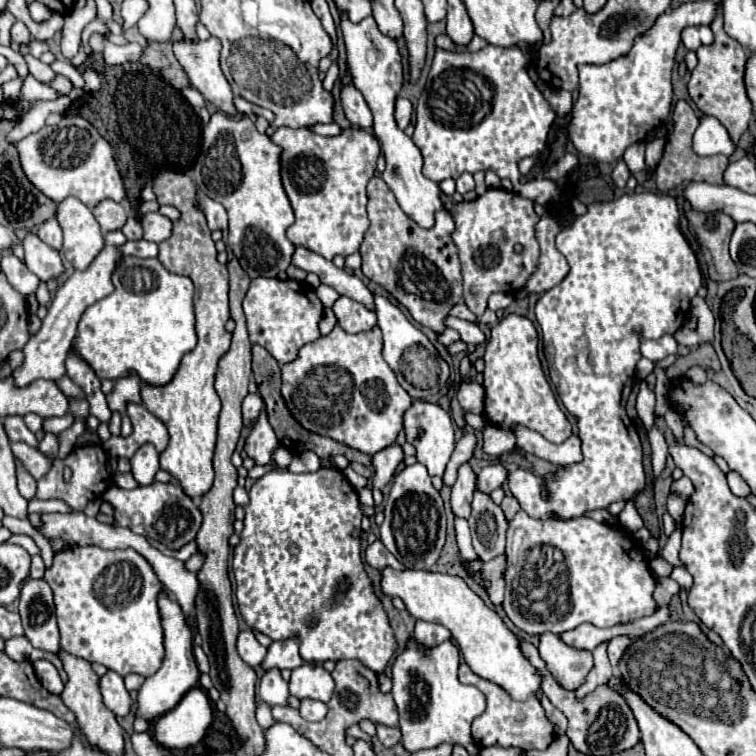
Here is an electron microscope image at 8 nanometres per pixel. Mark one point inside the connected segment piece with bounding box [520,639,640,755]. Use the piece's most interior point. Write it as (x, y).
(600, 724)

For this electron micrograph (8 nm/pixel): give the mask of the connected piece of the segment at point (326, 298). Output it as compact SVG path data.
M320 284L316 289L314 289L318 298L322 301L325 307L332 308L336 299L340 297L340 295L330 286Z

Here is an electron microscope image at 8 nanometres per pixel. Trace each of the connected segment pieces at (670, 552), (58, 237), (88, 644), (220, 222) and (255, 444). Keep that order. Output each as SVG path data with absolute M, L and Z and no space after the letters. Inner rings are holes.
M676 528L675 531L669 537L669 540L667 540L664 547L661 549L660 554L670 564L678 567L684 567L683 563L680 561L678 557L679 550L681 547L680 537L681 537L681 530L678 530L678 528Z
M52 217L48 221L44 221L40 227L38 227L38 237L48 243L50 247L54 249L60 249L62 247L62 229L58 225L58 221Z
M94 545L66 547L54 555L52 565L44 571L44 581L54 591L56 619L60 627L60 647L66 653L78 655L90 663L106 665L122 677L130 673L148 677L158 671L164 659L164 635L156 607L156 595L164 585L158 581L150 563L142 555L138 555L134 549L106 551Z
M202 193L198 195L198 203L204 205L204 215L206 215L206 219L208 219L210 231L216 231L216 229L224 231L224 229L228 227L228 217L226 217L226 211L224 211L224 207L222 207L220 203L208 199L208 197L202 195Z
M262 407L258 419L250 427L250 435L246 437L244 451L248 453L248 457L252 457L256 461L256 465L266 465L266 463L272 463L270 451L274 447L278 447L278 439L268 423L266 409Z

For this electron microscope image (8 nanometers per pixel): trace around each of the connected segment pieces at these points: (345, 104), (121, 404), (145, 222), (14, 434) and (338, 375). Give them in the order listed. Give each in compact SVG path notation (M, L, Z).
M346 69L346 73L342 73L338 81L340 81L340 85L342 85L342 87L340 87L340 103L342 103L342 111L344 111L346 119L348 119L354 127L362 127L362 129L372 127L370 107L368 107L364 95L354 87L350 69Z
M124 375L122 379L114 381L114 389L106 395L108 407L118 413L126 413L130 403L140 403L140 385L138 375Z
M146 213L142 217L142 227L144 227L144 239L162 243L164 239L170 237L172 231L172 221L168 217L162 217L160 213Z
M6 417L4 419L4 429L10 441L24 441L30 447L38 447L38 441L34 437L34 433L24 425L22 417Z
M338 323L326 337L302 347L294 363L282 365L282 397L294 419L304 429L330 437L370 457L396 441L398 433L402 431L402 413L412 403L410 395L398 383L394 371L390 371L388 363L382 359L382 333L378 327L362 333L346 333L342 327L338 327Z

